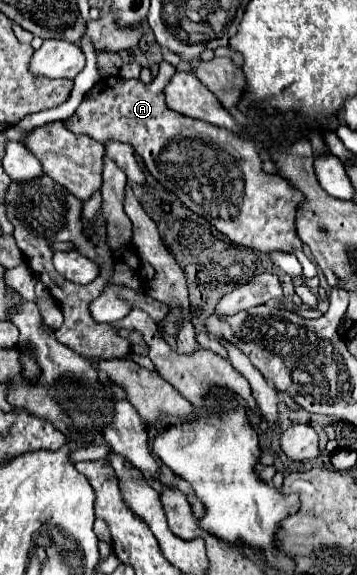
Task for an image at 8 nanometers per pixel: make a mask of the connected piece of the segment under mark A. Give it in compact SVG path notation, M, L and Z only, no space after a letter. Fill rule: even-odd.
M161 62L159 73L149 84L144 84L138 79L123 80L121 76L101 78L83 98L81 106L75 110L73 116L63 120L65 128L73 134L85 134L97 142L119 140L133 146L133 150L143 158L151 176L161 182L169 192L173 192L187 208L195 214L203 216L211 222L219 232L223 232L235 244L261 250L265 254L283 250L291 252L293 248L301 248L303 242L297 238L295 230L295 212L297 206L303 202L303 194L291 188L289 182L277 178L277 174L265 174L259 162L259 152L255 142L243 140L233 136L225 128L217 128L213 124L185 118L177 114L165 104L165 86L169 78L175 74L175 68L167 62Z

